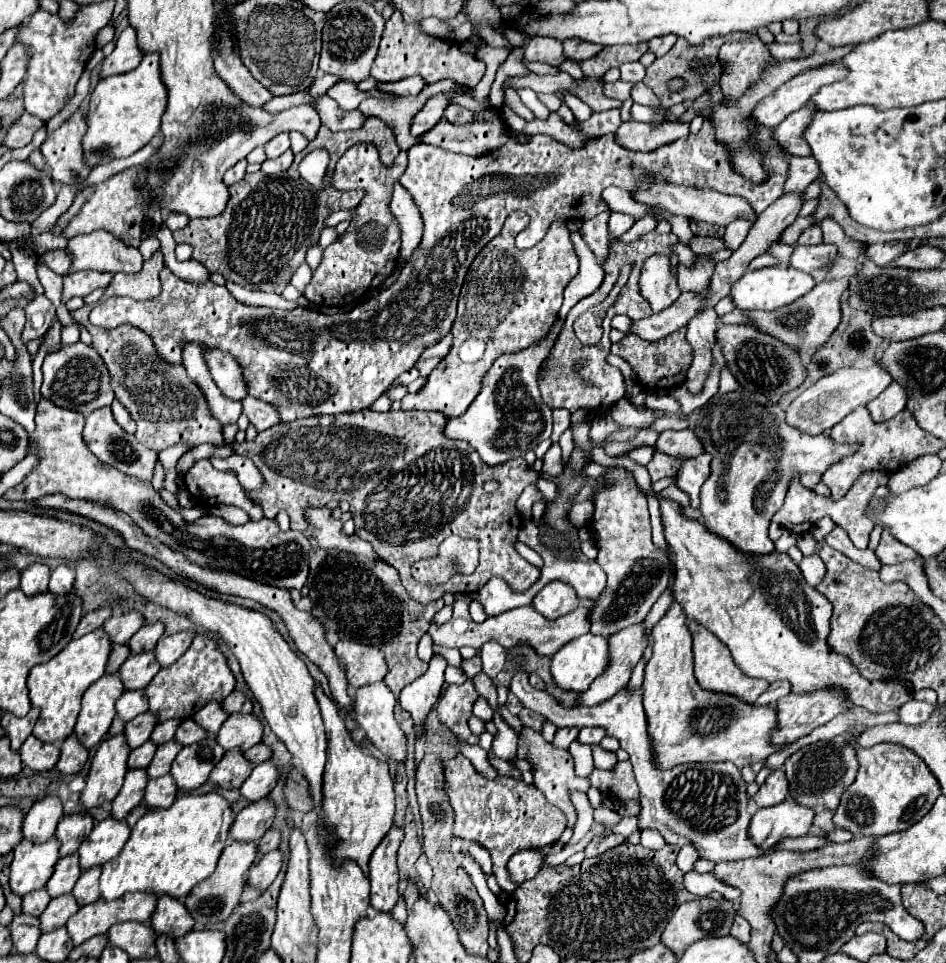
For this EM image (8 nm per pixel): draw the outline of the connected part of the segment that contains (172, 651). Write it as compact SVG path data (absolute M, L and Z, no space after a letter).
M178 632L172 636L162 636L154 648L154 654L156 654L156 660L160 662L160 666L162 668L172 666L188 650L192 638L194 638L194 634L190 634L190 632Z

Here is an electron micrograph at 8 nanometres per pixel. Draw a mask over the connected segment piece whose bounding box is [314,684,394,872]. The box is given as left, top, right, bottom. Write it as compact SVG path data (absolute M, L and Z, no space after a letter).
M316 684L314 688L320 714L326 726L326 740L328 740L328 760L324 770L324 806L320 814L320 822L326 828L334 828L338 834L338 848L336 858L352 858L358 866L368 872L368 860L374 848L380 844L380 838L392 828L394 816L394 792L392 792L392 778L388 772L386 762L378 762L364 742L352 738L346 730L342 716L338 714L336 702L332 702L322 688Z

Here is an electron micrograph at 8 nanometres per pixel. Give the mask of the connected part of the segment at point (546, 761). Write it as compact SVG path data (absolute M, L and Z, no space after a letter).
M522 726L522 732L520 732L520 742L518 742L518 758L520 760L528 760L530 766L534 768L532 774L534 774L534 782L536 786L542 790L542 794L546 796L548 802L552 802L556 808L559 808L567 818L567 826L574 828L576 824L576 808L573 804L570 804L570 792L572 790L582 790L586 792L590 788L590 780L588 778L580 778L576 776L574 772L574 762L572 758L568 756L566 750L558 750L554 748L552 744L548 744L534 728L530 726Z

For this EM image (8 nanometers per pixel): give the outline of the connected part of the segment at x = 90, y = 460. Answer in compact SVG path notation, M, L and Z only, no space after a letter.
M40 400L38 412L36 412L36 430L34 430L34 434L30 434L30 442L36 442L40 448L40 464L24 478L24 482L20 486L8 490L4 494L4 498L8 498L8 500L38 500L38 498L44 498L46 494L60 492L60 494L66 494L72 498L96 502L96 504L126 512L136 522L136 526L140 526L144 530L144 534L160 540L170 550L184 554L184 558L188 558L190 562L196 562L198 566L214 568L214 570L234 570L236 574L244 574L246 578L258 580L258 582L268 582L270 586L278 586L278 588L298 588L300 590L304 586L304 582L308 578L308 554L310 554L312 544L302 532L282 532L274 518L262 518L260 522L248 522L244 526L234 526L234 524L228 524L220 516L208 514L208 516L188 524L176 510L172 510L158 496L158 492L152 488L150 482L144 482L144 480L134 478L134 476L126 476L124 472L120 472L112 466L104 466L104 462L100 462L88 450L88 446L82 438L84 422L86 422L84 414L76 414L72 410L58 408L56 404L52 404L48 400Z

